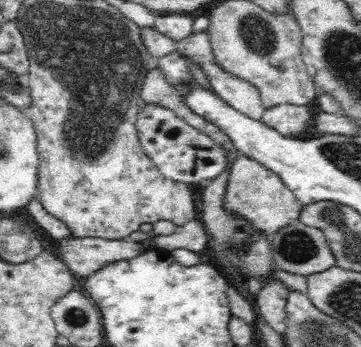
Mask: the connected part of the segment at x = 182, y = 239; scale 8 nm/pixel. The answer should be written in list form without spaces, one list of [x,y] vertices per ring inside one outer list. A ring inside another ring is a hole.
[[[197,219],[177,226],[175,234],[158,236],[152,241],[153,246],[157,246],[158,249],[168,253],[173,252],[173,250],[186,250],[187,252],[198,253],[201,250],[205,250],[205,244],[207,244],[205,229],[202,228],[201,222],[197,222]]]

